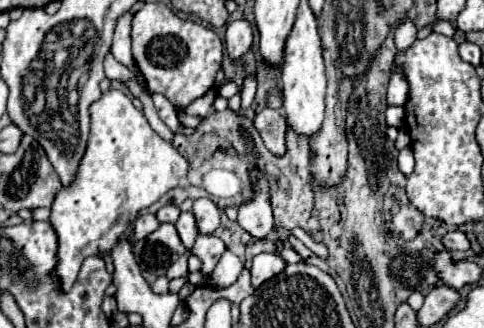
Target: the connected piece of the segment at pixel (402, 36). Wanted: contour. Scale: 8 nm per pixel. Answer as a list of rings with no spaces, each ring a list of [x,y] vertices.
[[[405,19],[405,21],[395,29],[395,45],[397,45],[397,49],[399,49],[399,51],[409,49],[409,47],[415,43],[415,39],[417,39],[417,29],[415,29],[415,25],[413,25],[409,19]]]

